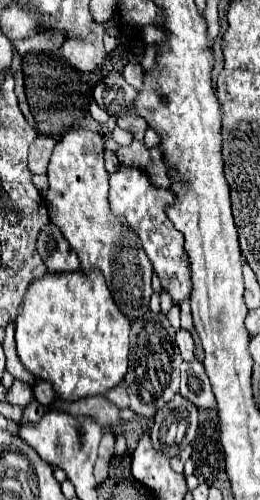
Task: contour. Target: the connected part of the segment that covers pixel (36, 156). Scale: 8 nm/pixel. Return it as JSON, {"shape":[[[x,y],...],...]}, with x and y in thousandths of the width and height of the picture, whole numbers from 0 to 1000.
{"shape":[[[146,270],[123,282],[115,310],[108,310],[108,334],[123,346],[177,346],[208,290],[215,290],[215,278],[192,270]]]}

